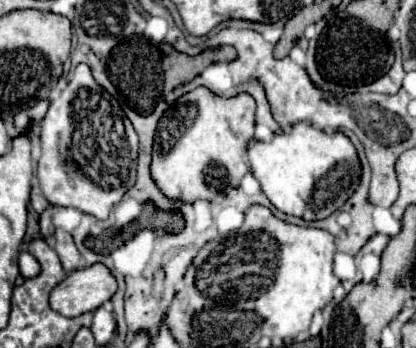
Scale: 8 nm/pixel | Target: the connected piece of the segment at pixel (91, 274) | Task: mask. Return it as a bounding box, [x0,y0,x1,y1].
[49,263,117,317]

